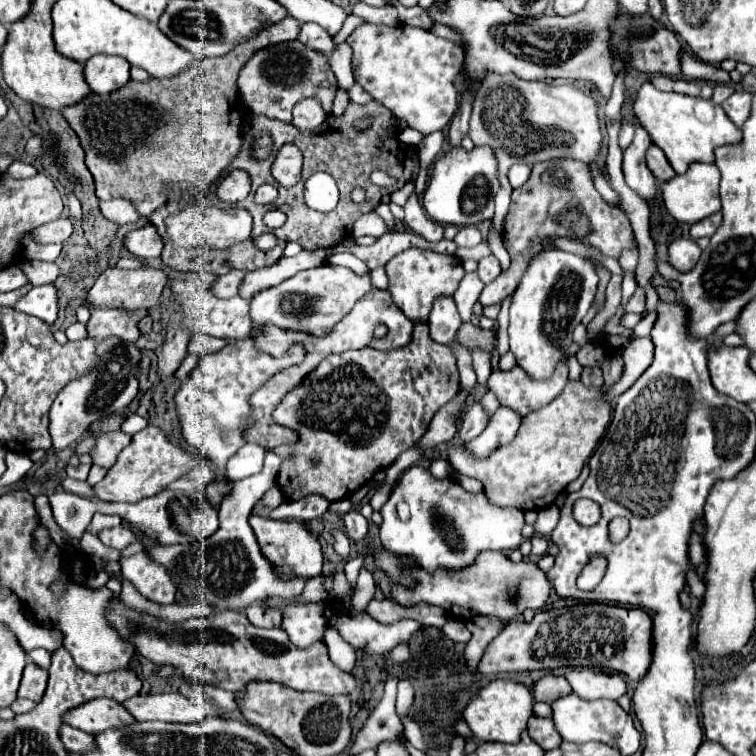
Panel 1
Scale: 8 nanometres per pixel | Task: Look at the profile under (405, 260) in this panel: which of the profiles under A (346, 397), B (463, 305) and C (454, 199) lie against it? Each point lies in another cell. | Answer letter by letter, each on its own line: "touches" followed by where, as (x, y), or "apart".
A: touches (420, 321)
B: touches (458, 284)
C: apart

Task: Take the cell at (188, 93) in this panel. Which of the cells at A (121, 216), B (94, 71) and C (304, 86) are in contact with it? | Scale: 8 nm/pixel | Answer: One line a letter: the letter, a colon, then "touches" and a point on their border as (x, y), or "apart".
A: touches (127, 200)
B: touches (111, 91)
C: touches (244, 66)

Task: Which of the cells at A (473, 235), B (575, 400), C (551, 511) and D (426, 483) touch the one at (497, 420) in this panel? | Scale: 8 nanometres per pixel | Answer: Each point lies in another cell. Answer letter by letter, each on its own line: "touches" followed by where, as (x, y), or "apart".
A: apart
B: touches (495, 447)
C: apart
D: apart

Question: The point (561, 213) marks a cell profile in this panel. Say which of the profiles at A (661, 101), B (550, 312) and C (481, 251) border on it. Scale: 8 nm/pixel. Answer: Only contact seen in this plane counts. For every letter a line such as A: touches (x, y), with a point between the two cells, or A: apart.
A: apart
B: touches (528, 265)
C: apart

